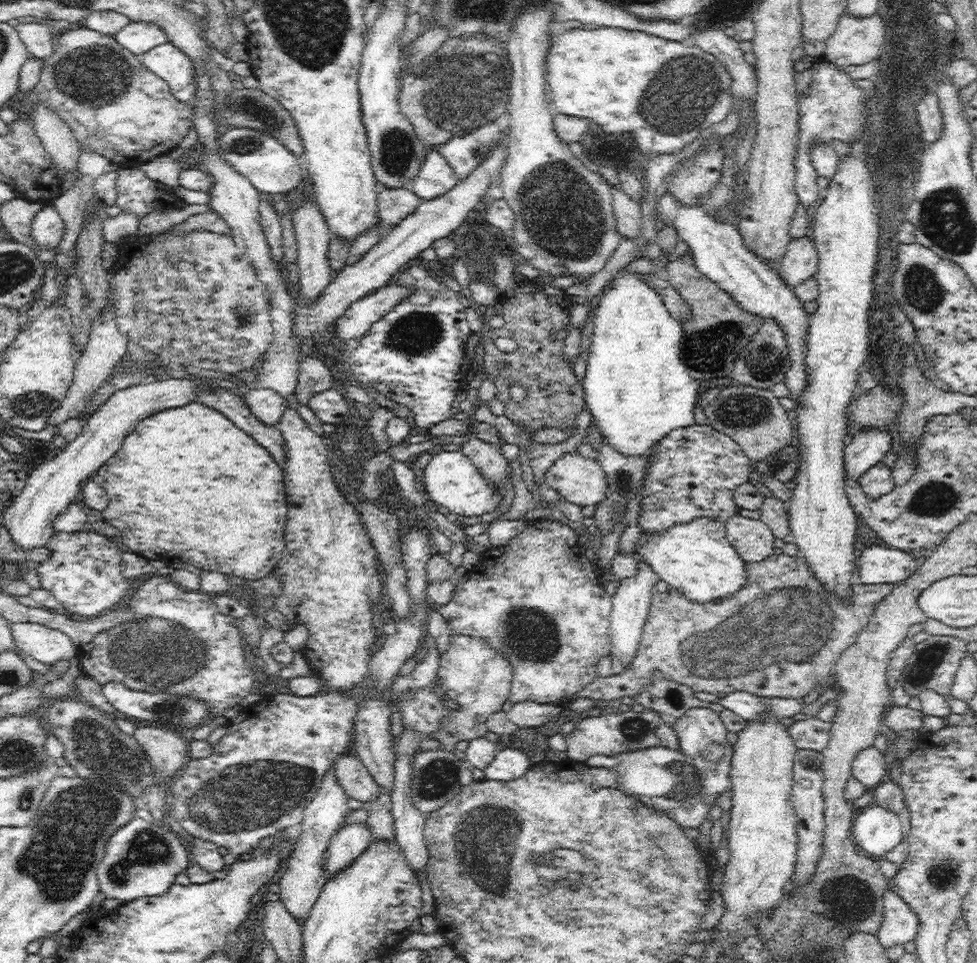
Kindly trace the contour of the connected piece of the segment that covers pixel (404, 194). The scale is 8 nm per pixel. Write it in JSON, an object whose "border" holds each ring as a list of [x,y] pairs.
{"border":[[[411,187],[379,189],[377,207],[380,220],[385,226],[395,227],[412,214],[421,203],[421,198]]]}

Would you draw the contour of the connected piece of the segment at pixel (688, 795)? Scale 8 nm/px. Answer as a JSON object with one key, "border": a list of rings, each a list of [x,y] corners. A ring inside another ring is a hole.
{"border":[[[706,707],[688,709],[673,724],[673,729],[680,739],[680,750],[669,750],[660,745],[646,750],[632,750],[624,754],[594,755],[585,760],[592,767],[608,767],[616,771],[616,787],[624,794],[666,813],[672,820],[684,827],[700,828],[709,814],[709,808],[716,803],[719,795],[731,789],[730,769],[733,746],[726,739],[727,728],[720,715]]]}

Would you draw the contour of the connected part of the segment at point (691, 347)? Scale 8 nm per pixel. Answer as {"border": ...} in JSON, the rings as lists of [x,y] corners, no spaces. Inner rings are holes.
{"border":[[[689,250],[676,260],[668,262],[665,272],[669,283],[687,302],[692,312],[690,320],[681,324],[683,335],[680,343],[681,362],[689,371],[689,376],[696,380],[720,377],[729,379],[738,352],[758,332],[763,320],[746,313],[738,302],[713,280],[698,272]]]}

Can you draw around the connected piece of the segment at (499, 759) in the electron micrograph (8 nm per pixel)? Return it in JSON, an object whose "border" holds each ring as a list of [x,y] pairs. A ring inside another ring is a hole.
{"border":[[[506,747],[498,750],[494,760],[483,771],[486,779],[506,782],[520,778],[530,767],[530,760],[524,752]]]}

